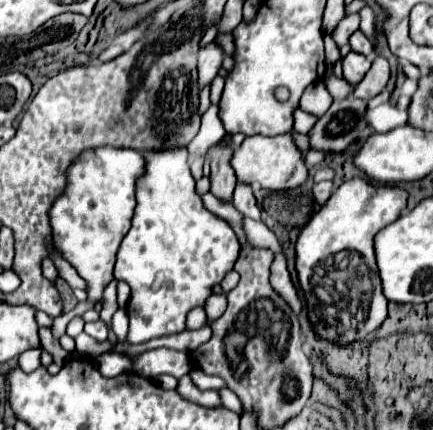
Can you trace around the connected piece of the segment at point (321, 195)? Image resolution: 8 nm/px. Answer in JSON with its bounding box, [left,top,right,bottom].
[312,182,332,204]

